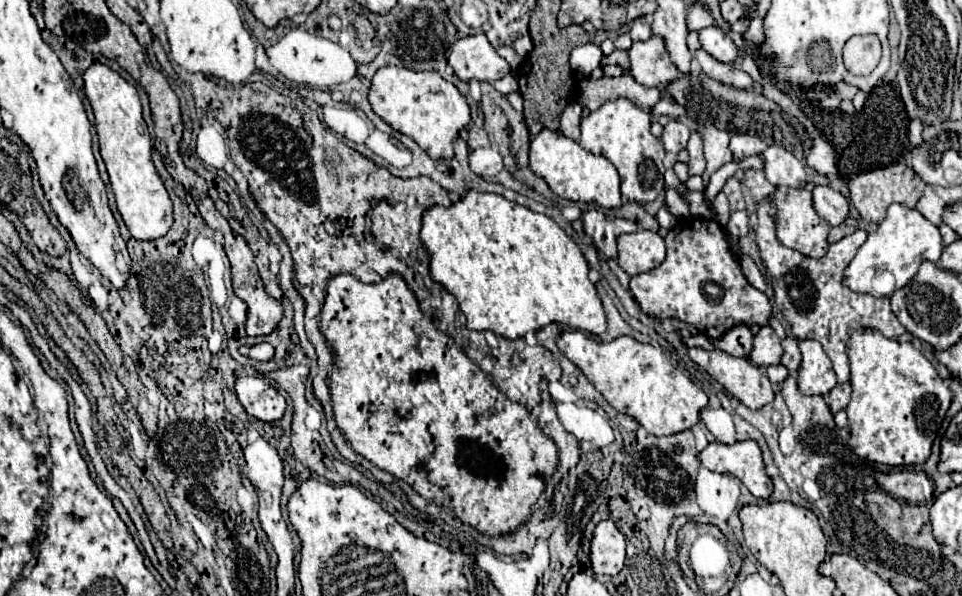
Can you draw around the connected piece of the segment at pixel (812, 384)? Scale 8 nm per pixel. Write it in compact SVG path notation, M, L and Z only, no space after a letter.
M799 341L799 349L803 355L797 385L805 395L825 395L837 385L835 371L831 367L829 357L825 355L821 343L817 341Z

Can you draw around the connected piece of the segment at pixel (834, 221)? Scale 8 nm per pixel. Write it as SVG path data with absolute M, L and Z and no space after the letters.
M815 185L813 189L815 211L831 225L837 227L849 215L849 201L829 185Z

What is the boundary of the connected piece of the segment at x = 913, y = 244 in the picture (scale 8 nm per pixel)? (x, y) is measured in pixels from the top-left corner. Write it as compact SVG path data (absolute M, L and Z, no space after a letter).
M899 203L891 205L887 217L869 233L867 241L855 253L853 261L843 273L845 287L855 293L867 293L873 297L889 297L895 289L905 287L921 267L921 261L937 263L941 257L941 235L939 229L927 221L917 209L907 209Z

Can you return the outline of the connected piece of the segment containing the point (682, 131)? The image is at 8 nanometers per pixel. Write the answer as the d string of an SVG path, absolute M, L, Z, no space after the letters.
M669 121L665 125L665 131L661 135L661 141L665 145L665 151L669 153L679 153L681 149L687 147L687 141L689 141L689 129L679 123L679 121Z

